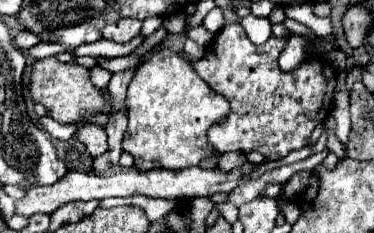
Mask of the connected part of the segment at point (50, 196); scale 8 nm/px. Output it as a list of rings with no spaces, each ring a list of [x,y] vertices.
[[[244,164],[238,170],[232,172],[222,172],[222,170],[202,170],[198,166],[194,168],[184,168],[184,170],[150,170],[150,172],[138,172],[136,168],[130,170],[118,170],[114,174],[108,176],[96,176],[96,174],[88,174],[88,172],[68,172],[58,184],[52,186],[38,186],[38,188],[30,188],[26,192],[26,196],[22,200],[16,202],[16,212],[24,214],[24,216],[32,216],[38,212],[44,214],[52,214],[54,210],[58,210],[60,206],[68,204],[68,202],[86,202],[86,200],[102,200],[108,196],[134,196],[134,194],[142,194],[142,196],[150,196],[150,198],[196,198],[196,196],[210,196],[216,192],[230,192],[234,190],[240,182],[244,174],[250,174],[252,170],[256,170],[258,166],[254,164]]]

